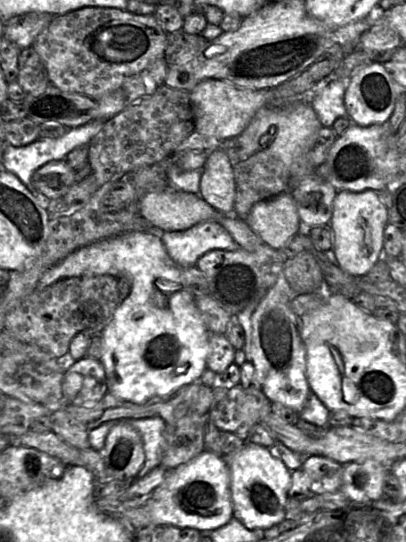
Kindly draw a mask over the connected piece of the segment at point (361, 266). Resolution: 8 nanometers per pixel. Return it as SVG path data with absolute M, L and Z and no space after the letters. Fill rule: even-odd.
M338 191L334 202L332 217L332 249L337 265L352 276L366 275L375 263L383 257L384 229L389 223L389 210L380 201L377 192Z

